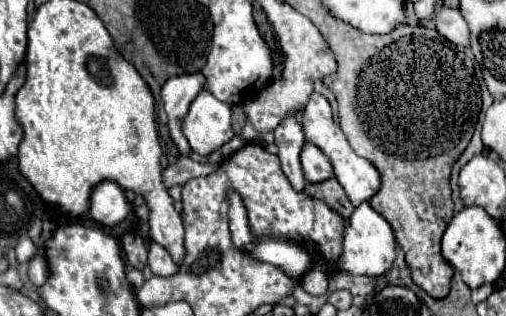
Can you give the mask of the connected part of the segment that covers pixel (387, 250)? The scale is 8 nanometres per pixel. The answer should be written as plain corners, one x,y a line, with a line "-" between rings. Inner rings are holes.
364,201
362,205
356,207
356,211
346,221
344,253
342,253
342,259
334,265
334,271
376,277
376,275
382,275
384,271
390,269
390,265
394,263
394,257
396,257
394,251
396,251
396,241
394,241
392,227
388,225
388,221
380,213
376,213
370,207
368,201

